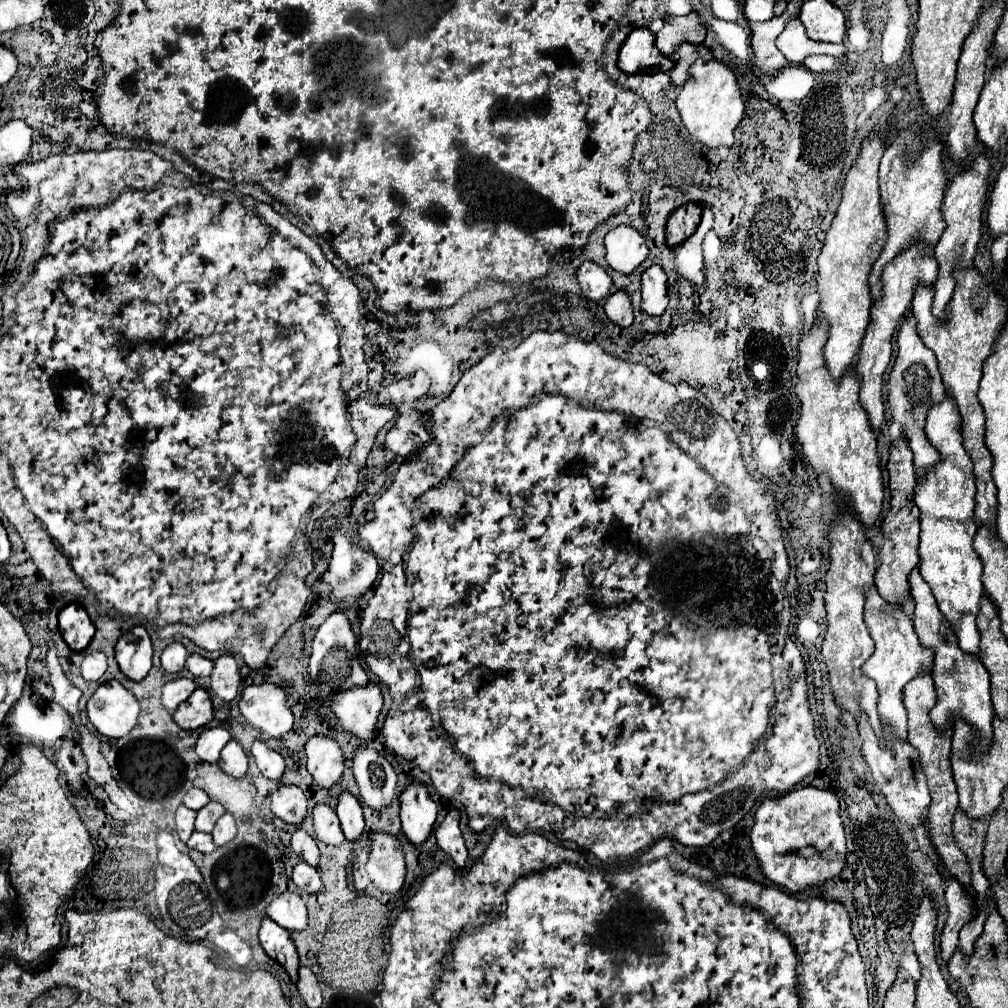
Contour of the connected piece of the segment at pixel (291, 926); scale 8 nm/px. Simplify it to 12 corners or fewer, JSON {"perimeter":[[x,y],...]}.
{"perimeter":[[300,894],[274,898],[268,916],[282,928],[302,932],[308,926]]}

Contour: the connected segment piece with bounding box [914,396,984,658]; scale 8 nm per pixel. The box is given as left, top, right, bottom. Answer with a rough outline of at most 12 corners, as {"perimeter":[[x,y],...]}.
{"perimeter":[[946,396],[926,418],[942,462],[918,482],[920,574],[980,658],[974,474]]}

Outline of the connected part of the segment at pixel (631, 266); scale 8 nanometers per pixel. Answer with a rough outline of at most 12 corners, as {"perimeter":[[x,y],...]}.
{"perimeter":[[630,226],[606,234],[606,264],[630,276],[648,254]]}

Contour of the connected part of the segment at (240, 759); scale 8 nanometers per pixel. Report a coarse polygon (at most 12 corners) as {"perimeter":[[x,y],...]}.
{"perimeter":[[236,740],[224,746],[218,766],[246,776],[248,758]]}

